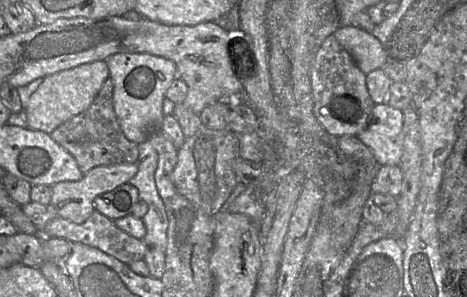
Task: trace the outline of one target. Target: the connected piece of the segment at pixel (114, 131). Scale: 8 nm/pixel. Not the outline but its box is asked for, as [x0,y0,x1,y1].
[49,78,138,174]

